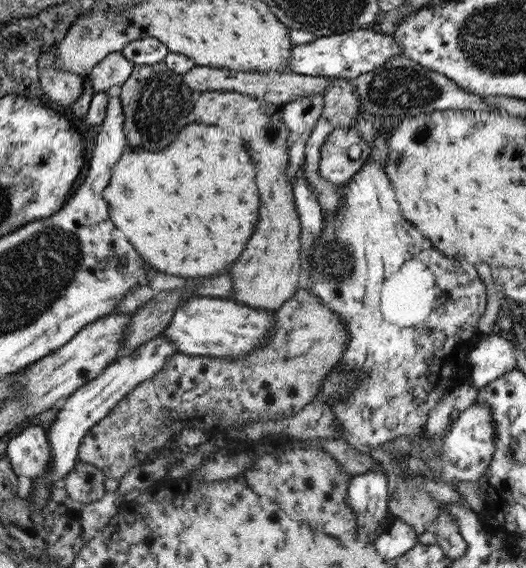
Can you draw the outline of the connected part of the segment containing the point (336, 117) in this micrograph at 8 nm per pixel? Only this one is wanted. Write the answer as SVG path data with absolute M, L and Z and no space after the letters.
M335 77L322 94L322 111L320 117L329 122L333 128L353 127L353 121L359 112L359 102L351 79Z

